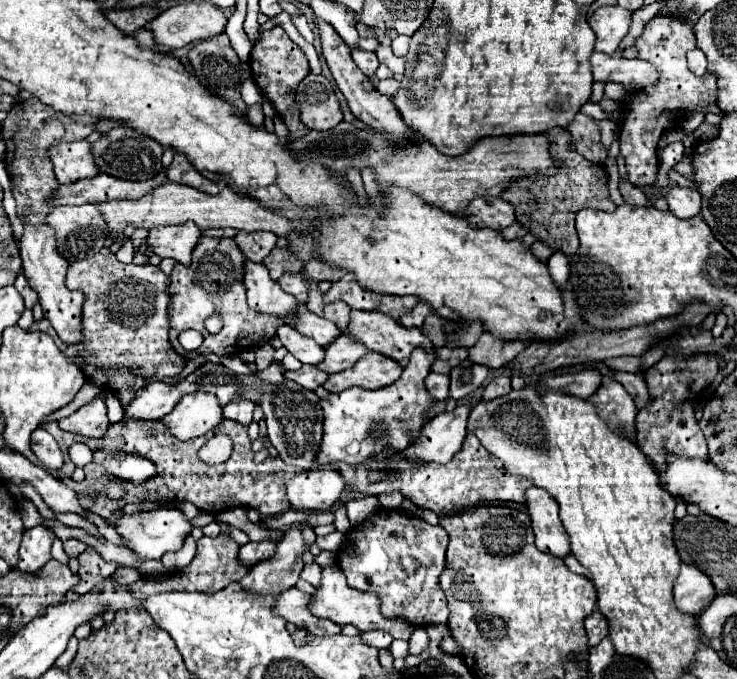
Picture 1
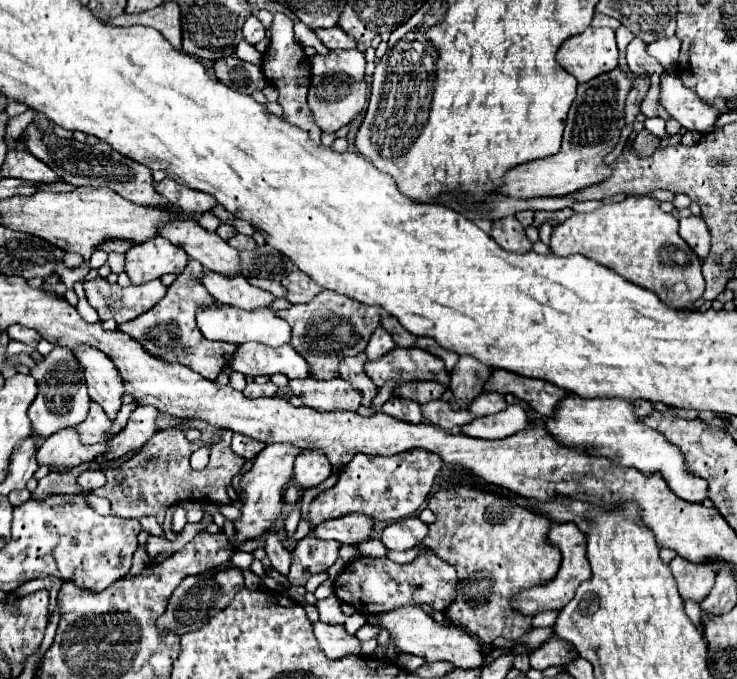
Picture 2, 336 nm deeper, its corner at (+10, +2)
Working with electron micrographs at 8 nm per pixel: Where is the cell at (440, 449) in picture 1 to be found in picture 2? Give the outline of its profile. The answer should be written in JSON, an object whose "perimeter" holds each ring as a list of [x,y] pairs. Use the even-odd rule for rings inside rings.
{"perimeter":[[[413,449],[391,457],[357,455],[349,465],[341,469],[339,481],[311,503],[309,521],[311,525],[317,525],[321,521],[351,513],[363,513],[377,521],[397,521],[411,517],[425,505],[425,499],[441,467],[441,457],[425,449]]]}

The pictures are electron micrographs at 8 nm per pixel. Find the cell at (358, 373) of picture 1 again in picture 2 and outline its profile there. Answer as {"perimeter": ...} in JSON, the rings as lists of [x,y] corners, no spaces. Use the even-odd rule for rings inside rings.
{"perimeter":[[[335,377],[329,381],[321,379],[293,379],[289,383],[293,395],[301,395],[303,405],[317,411],[357,411],[361,407],[361,391],[353,391],[345,379]]]}

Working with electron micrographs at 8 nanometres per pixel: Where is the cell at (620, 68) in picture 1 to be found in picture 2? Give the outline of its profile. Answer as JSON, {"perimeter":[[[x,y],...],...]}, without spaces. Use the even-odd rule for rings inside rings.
{"perimeter":[[[667,71],[661,77],[659,103],[687,131],[709,133],[713,131],[713,123],[719,117],[719,113],[713,107],[701,103],[701,99],[681,83],[675,71]]]}

